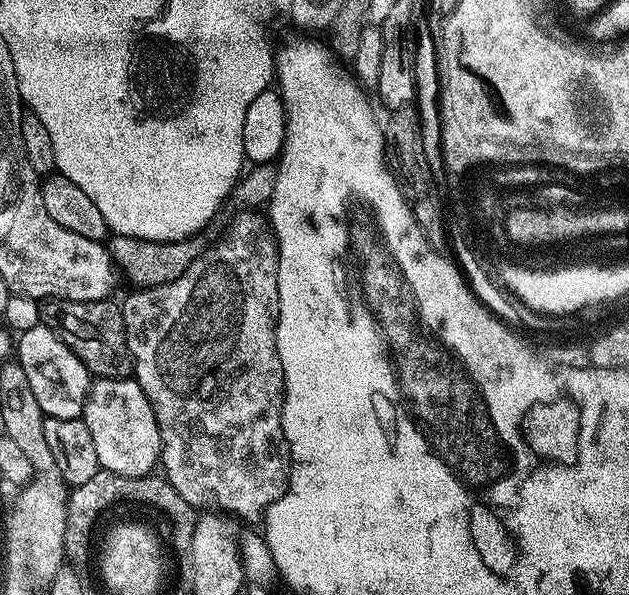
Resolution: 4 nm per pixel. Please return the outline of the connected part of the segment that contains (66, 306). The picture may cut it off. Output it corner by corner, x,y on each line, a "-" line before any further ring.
49,299
46,304
46,323
96,378
131,377
132,355
126,342
126,330
122,318
122,304
119,299
91,300
90,302
74,302
73,300

